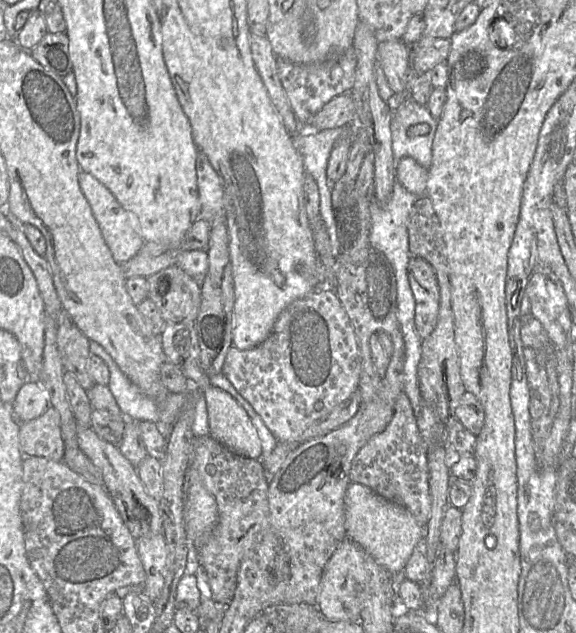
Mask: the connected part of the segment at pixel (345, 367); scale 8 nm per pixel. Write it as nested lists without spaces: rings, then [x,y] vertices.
[[[320,288],[288,305],[277,317],[269,336],[258,346],[249,350],[239,350],[231,345],[223,363],[222,374],[229,380],[236,391],[251,405],[277,441],[294,442],[300,438],[302,433],[311,424],[326,417],[358,389],[361,366],[361,356],[353,327],[334,289]]]

